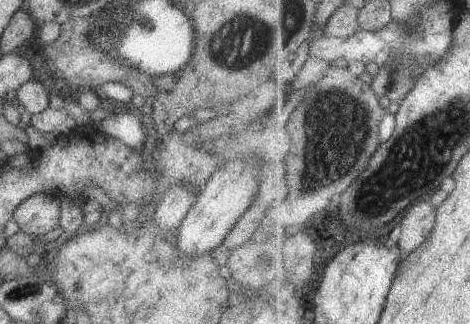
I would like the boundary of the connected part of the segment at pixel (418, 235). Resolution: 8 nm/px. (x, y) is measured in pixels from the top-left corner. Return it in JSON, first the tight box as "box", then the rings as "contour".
{"box":[398,198,436,257],"contour":[[[425,198],[415,203],[400,223],[401,237],[398,243],[402,245],[404,257],[408,257],[432,235],[432,229],[436,225],[436,209]]]}

